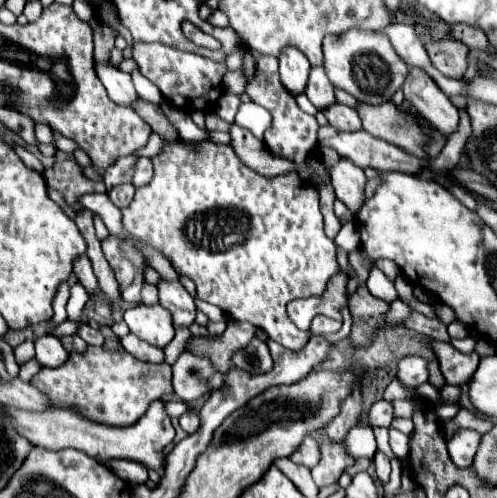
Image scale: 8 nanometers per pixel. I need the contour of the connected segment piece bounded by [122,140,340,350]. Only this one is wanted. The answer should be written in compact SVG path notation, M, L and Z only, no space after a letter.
M200 140L200 142L168 142L160 154L152 156L152 166L154 166L154 176L152 182L138 188L134 200L130 202L130 206L122 208L122 226L140 242L156 248L162 252L162 256L174 266L174 270L182 276L188 276L194 284L196 284L196 294L200 300L210 302L214 306L218 306L224 314L230 312L232 320L240 320L240 322L250 322L256 328L262 328L268 332L268 336L272 340L276 340L278 344L282 344L288 350L300 350L306 346L308 342L308 334L298 330L292 320L286 314L286 304L290 300L296 298L310 298L310 296L320 296L326 290L326 284L332 276L340 274L340 264L336 260L336 244L332 238L328 238L324 234L322 228L322 214L320 214L320 206L318 206L318 190L316 186L312 186L312 182L306 182L300 178L298 172L290 172L290 174L282 174L282 176L262 176L258 172L254 172L252 168L248 168L234 152L234 148L230 144L218 144L212 140Z

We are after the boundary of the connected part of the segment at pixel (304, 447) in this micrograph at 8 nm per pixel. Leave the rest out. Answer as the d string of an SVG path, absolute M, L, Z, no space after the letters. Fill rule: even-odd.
M310 436L304 438L304 442L300 444L300 448L296 448L296 452L292 452L292 462L296 464L304 464L308 468L312 468L318 460L320 460L320 450L318 450L318 442Z

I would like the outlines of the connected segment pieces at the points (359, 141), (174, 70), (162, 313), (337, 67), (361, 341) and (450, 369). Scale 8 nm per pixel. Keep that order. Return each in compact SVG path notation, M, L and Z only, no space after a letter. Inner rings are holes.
M322 126L318 130L318 144L334 148L340 156L348 156L348 160L352 160L360 168L370 166L370 168L376 168L378 172L398 170L398 172L406 172L406 174L418 174L424 166L428 166L426 160L418 160L418 158L402 152L394 144L388 144L384 140L378 140L378 138L370 136L366 130L358 130L358 132L336 132L332 126Z
M158 42L134 44L134 60L140 66L140 74L146 76L152 84L156 84L162 96L184 112L192 112L196 108L210 108L222 94L220 82L226 72L224 62L212 62L208 58L200 58L196 54L174 50ZM186 106L192 106L192 108L186 108Z
M132 306L124 312L124 320L132 334L158 348L164 348L176 334L170 312L160 306Z
M348 30L340 36L324 38L324 68L328 80L336 86L352 94L356 100L366 104L382 104L392 100L394 92L402 88L408 66L394 52L390 40L382 32L366 32L366 30Z
M360 284L358 290L350 296L348 306L350 306L352 320L354 320L350 338L356 346L364 346L376 328L386 326L382 322L382 316L388 310L388 302L372 296L370 290L366 288L366 284Z
M428 340L428 344L430 344L430 348L434 350L434 354L438 358L438 364L440 364L440 370L446 378L446 384L460 386L460 384L470 382L472 374L478 368L478 360L480 360L480 356L476 352L462 354L448 342Z

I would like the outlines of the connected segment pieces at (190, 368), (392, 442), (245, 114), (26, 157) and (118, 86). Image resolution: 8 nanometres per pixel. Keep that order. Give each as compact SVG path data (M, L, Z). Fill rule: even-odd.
M184 352L172 364L172 386L180 400L192 402L206 394L208 390L220 388L222 374L214 370L206 358Z
M389 428L389 445L395 456L404 459L409 453L409 436Z
M254 102L240 104L238 114L236 114L236 124L250 130L256 138L262 140L262 134L270 126L270 122L272 122L272 116L262 106L256 106Z
M17 144L13 145L14 151L20 156L21 160L32 170L43 173L45 168L40 160L30 151Z
M96 64L96 74L102 80L102 84L106 86L108 96L116 104L134 108L134 104L138 100L138 92L136 92L136 88L132 84L130 74L124 74L114 66L102 66L102 64Z

